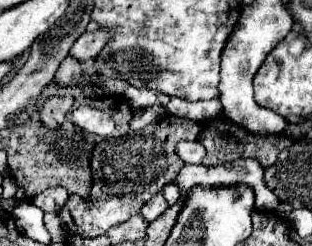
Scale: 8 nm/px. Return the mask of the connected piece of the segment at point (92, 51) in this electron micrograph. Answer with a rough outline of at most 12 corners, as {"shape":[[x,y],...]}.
{"shape":[[84,32],[68,56],[78,60],[96,58],[110,32]]}

